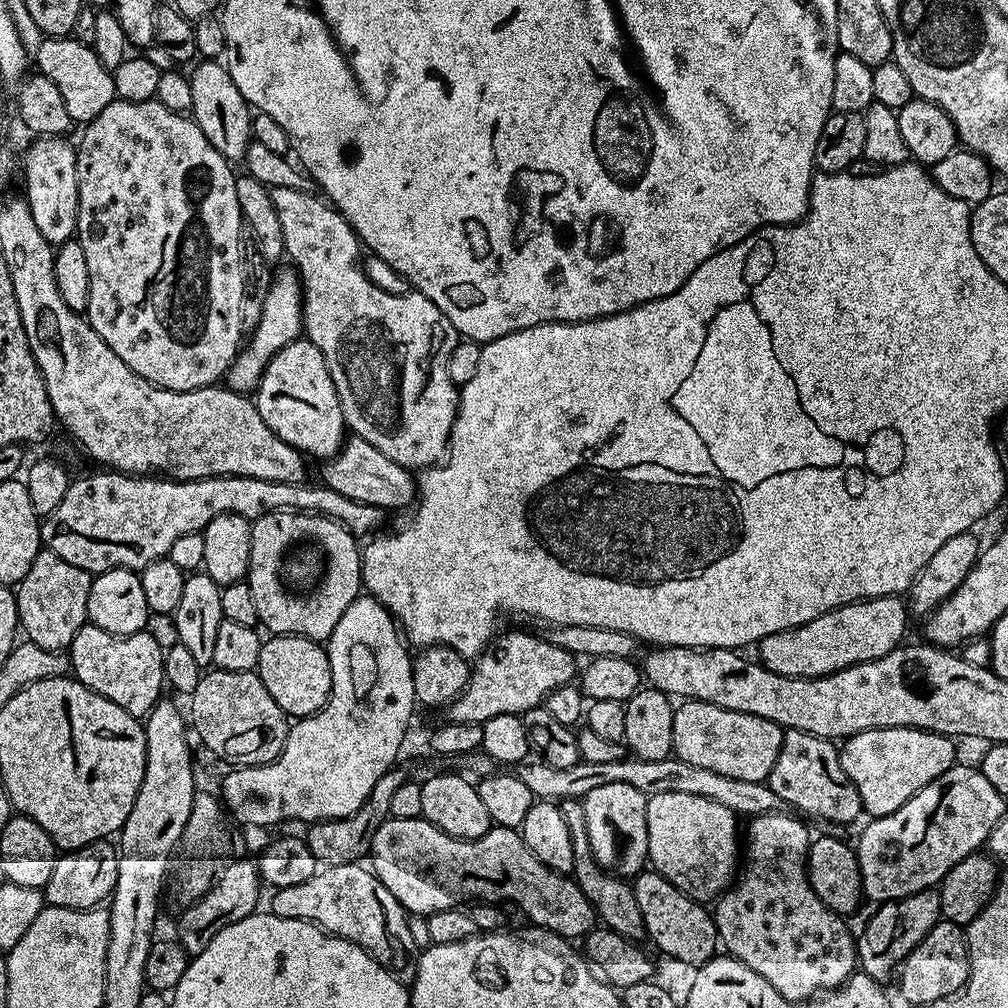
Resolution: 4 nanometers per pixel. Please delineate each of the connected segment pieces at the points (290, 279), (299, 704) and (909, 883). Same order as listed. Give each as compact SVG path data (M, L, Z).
M295 271L280 272L277 276L275 273L271 277L268 293L262 302L262 318L228 367L227 387L241 394L255 393L270 358L274 358L274 354L278 354L278 350L282 350L290 342L301 339L304 327L303 302L301 280Z
M273 635L268 639L260 646L258 675L266 690L270 690L270 698L274 698L289 717L312 715L324 706L332 689L327 651L317 641L307 640L304 636Z
M963 762L953 764L950 770L946 770L938 778L931 780L926 786L922 786L922 790L918 790L918 794L914 794L914 798L910 798L902 806L898 806L898 810L894 810L894 814L886 814L885 816L878 816L869 819L868 825L860 832L860 841L855 841L854 847L856 849L856 857L858 858L858 866L860 867L860 877L862 878L862 886L864 887L863 895L868 896L875 902L887 902L890 900L901 900L915 892L926 892L935 889L937 885L944 879L954 866L958 866L958 862L962 862L968 856L979 853L982 845L987 841L988 835L995 828L995 824L1002 819L1006 811L1006 801L1002 798L1002 794L998 794L998 790L994 790L994 786L990 786L990 781L981 774L979 767L973 766Z

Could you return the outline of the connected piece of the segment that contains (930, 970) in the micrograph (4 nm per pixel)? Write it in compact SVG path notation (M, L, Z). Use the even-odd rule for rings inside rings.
M941 919L905 958L898 969L898 980L899 976L900 996L908 1004L927 1006L930 1002L956 996L968 981L968 942L965 929L954 922Z

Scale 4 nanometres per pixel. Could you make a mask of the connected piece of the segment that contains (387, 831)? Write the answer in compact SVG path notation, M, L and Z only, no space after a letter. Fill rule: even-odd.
M389 818L382 822L382 826L378 826L372 839L370 867L382 886L386 886L386 890L390 890L394 898L398 898L405 912L414 916L427 918L438 910L459 908L469 902L505 902L504 900L512 899L532 919L529 921L535 927L547 928L549 932L557 932L565 938L587 936L598 920L596 911L590 906L586 894L582 894L576 881L538 862L538 858L534 858L515 828L493 826L486 834L482 834L482 838L459 840L423 818Z

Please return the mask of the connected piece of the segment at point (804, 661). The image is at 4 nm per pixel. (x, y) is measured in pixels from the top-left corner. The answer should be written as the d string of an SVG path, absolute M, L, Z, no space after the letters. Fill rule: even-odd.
M900 596L859 600L822 612L818 618L797 628L787 628L778 634L762 638L758 642L758 660L766 670L774 670L774 674L790 678L809 680L829 676L843 668L882 658L890 654L890 650L901 647L908 620L910 621L910 613Z

